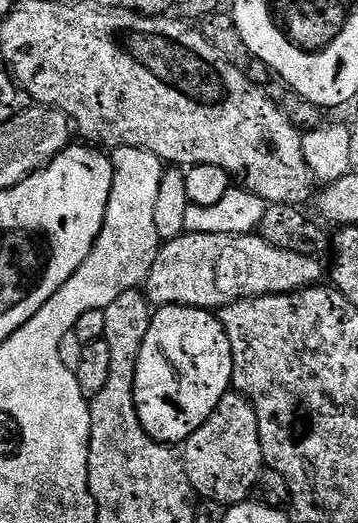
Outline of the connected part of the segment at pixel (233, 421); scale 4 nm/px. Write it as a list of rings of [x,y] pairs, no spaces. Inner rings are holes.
[[[228,391],[221,399],[221,403],[217,403],[213,415],[209,415],[206,423],[194,435],[187,438],[182,446],[181,456],[189,483],[202,500],[216,501],[228,507],[240,505],[242,501],[248,500],[255,493],[255,484],[265,467],[257,415],[250,401],[241,393]]]

